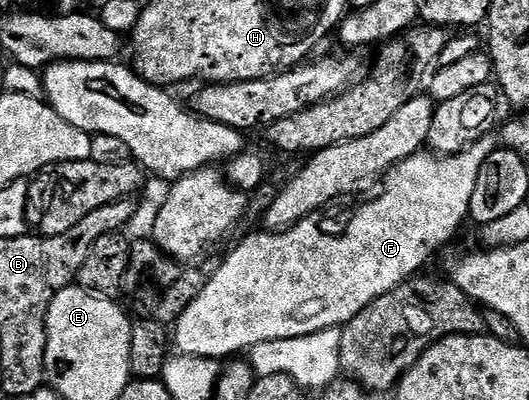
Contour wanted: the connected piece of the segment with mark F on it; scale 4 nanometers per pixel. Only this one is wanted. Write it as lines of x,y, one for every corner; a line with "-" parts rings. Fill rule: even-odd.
484,137
477,140
472,147
467,148
466,151
459,151
456,155
444,155
440,157
435,153
420,153
418,155
410,155
405,161
401,161
398,167
391,168
390,171
386,172
385,180
387,179
387,188
384,189
383,192
380,193
379,196
376,197
372,203
367,203
363,208
360,209
359,212
356,213
355,216
351,219
351,224
348,225
347,228
344,229
343,235
319,235
319,223
318,218
312,217
309,219
303,219
299,223
294,223
293,226
287,228
285,231
269,231
266,229
260,229
256,235
247,235
243,240
240,241
239,244
236,245
235,248
232,249
231,252
228,253
227,256
223,259
223,264
220,265
219,268
216,269
215,272
210,272
207,283
201,288
199,291
199,296
190,303
189,306
185,309
185,313
181,313
181,317
177,320
173,327
173,347
179,355
196,355
197,357
201,357
202,359
218,359
220,361
226,360
228,357
235,357
238,351
243,351
243,353
250,352
251,348
256,347
259,343
264,343
265,341
277,341
278,339
292,339
293,337
305,337
306,335
312,335
313,333
317,333
318,331
323,331
327,327
337,327
342,328
348,321
350,321
353,317
357,317
357,313
361,313
361,309
365,309
365,305
369,305
376,299
377,297
381,297
385,293
389,293
393,289
397,289
403,283
407,282
408,279
418,276
420,274
419,271
423,266
426,265
427,262
430,261
431,258
435,255
435,250
438,249
442,243
447,243
451,238
455,235
455,230
458,229
459,226
463,223
463,218
466,220
471,213
471,198
473,197
473,189
477,185
477,177
479,176
479,170
482,169
484,161
490,157
493,144
489,141
490,138

